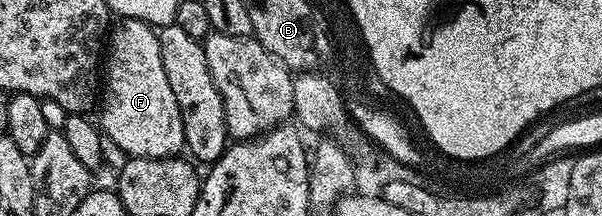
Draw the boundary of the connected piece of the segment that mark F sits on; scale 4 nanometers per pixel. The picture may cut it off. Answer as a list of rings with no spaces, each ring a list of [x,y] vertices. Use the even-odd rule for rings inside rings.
[[[124,18],[112,25],[103,52],[103,91],[99,96],[99,112],[100,108],[100,131],[107,137],[108,143],[110,140],[115,147],[122,148],[126,157],[167,158],[182,155],[185,148],[183,114],[179,114],[179,102],[175,102],[171,82],[167,82],[167,73],[163,70],[163,54],[159,54],[159,38],[154,25]]]

